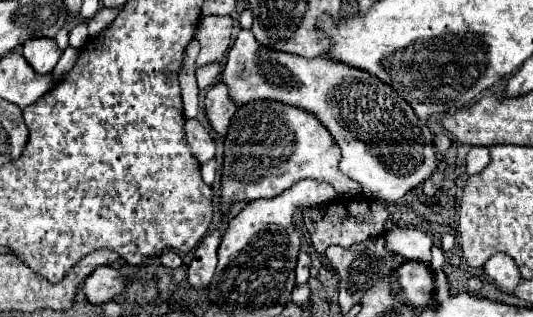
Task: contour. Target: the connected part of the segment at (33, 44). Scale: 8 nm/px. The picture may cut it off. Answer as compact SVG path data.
M32 38L22 44L22 56L38 74L48 74L62 56L62 50L52 38Z

